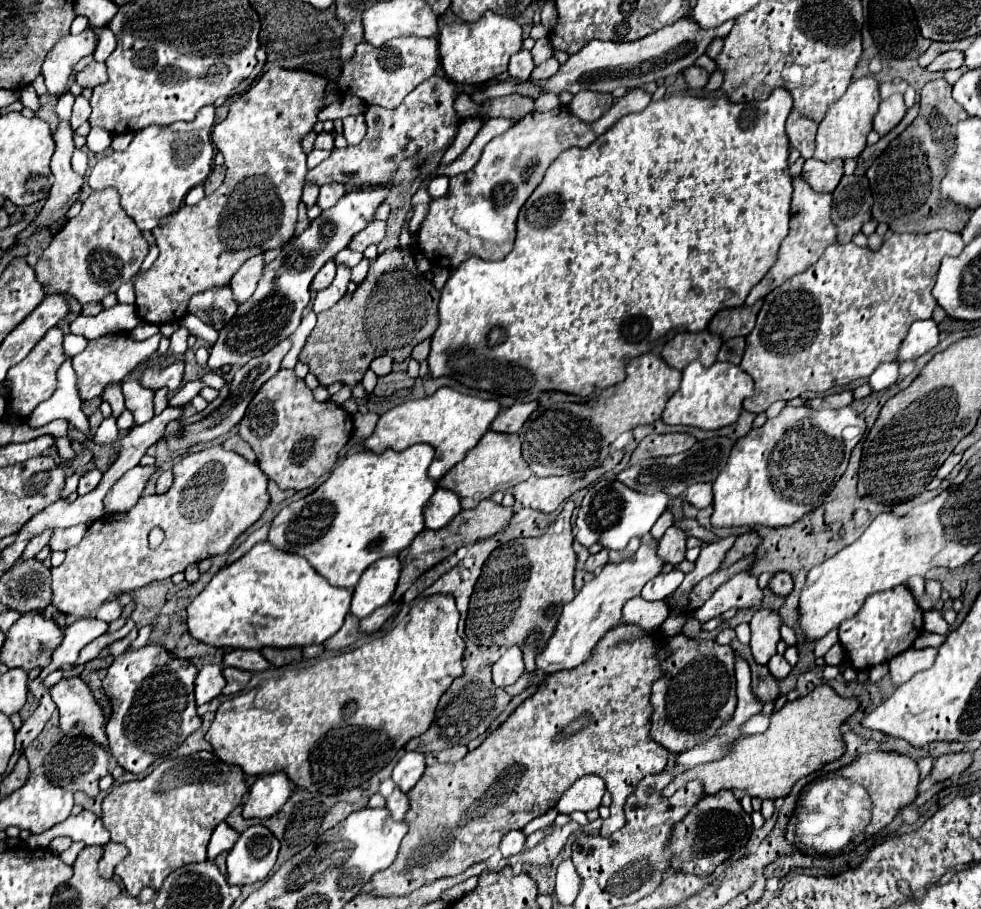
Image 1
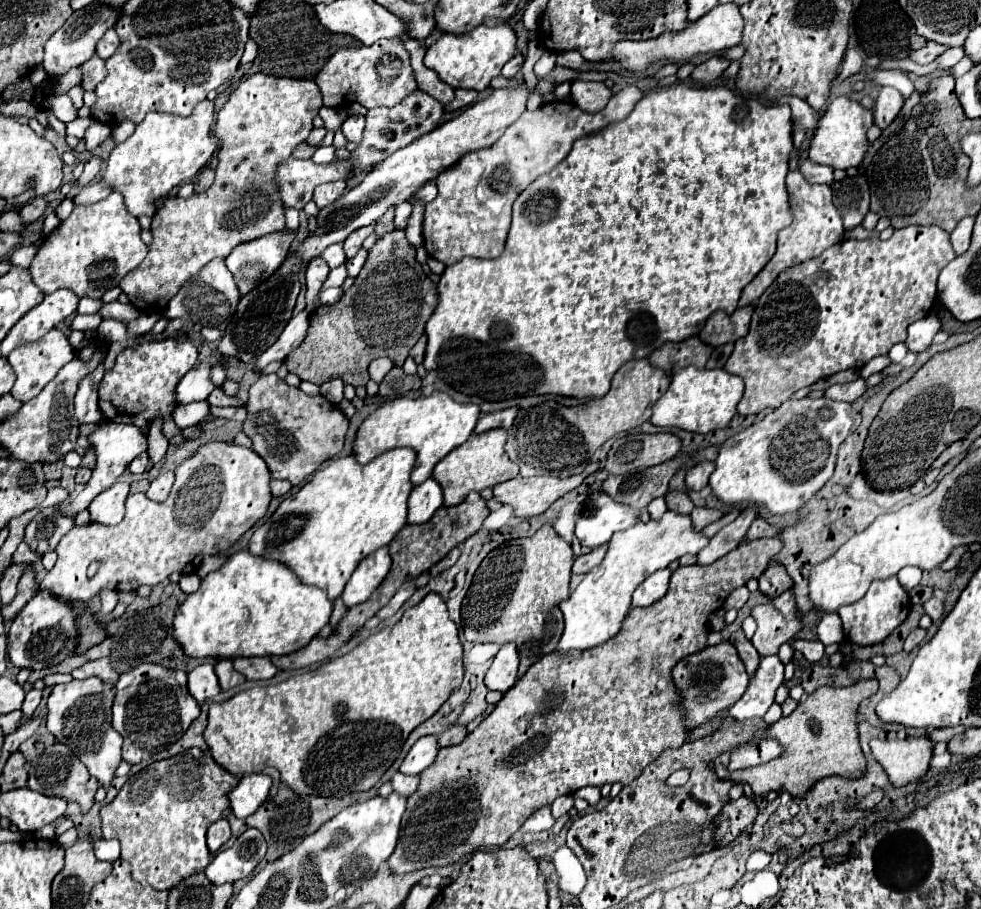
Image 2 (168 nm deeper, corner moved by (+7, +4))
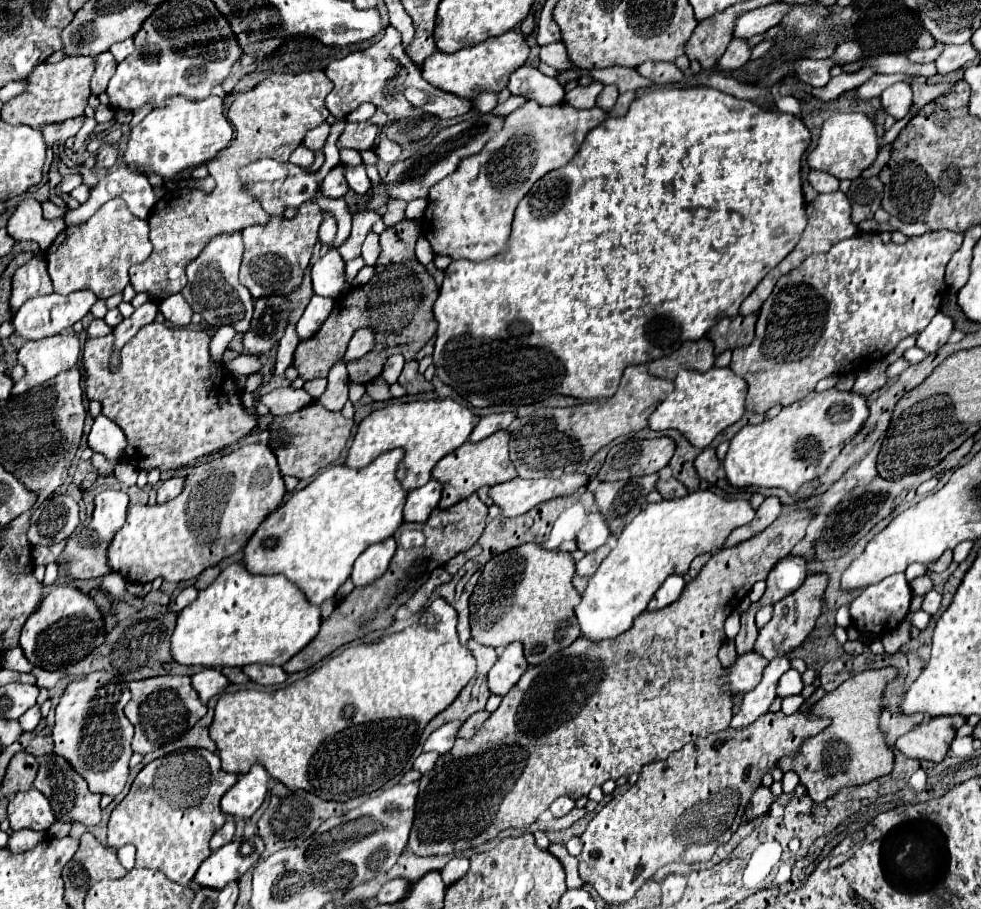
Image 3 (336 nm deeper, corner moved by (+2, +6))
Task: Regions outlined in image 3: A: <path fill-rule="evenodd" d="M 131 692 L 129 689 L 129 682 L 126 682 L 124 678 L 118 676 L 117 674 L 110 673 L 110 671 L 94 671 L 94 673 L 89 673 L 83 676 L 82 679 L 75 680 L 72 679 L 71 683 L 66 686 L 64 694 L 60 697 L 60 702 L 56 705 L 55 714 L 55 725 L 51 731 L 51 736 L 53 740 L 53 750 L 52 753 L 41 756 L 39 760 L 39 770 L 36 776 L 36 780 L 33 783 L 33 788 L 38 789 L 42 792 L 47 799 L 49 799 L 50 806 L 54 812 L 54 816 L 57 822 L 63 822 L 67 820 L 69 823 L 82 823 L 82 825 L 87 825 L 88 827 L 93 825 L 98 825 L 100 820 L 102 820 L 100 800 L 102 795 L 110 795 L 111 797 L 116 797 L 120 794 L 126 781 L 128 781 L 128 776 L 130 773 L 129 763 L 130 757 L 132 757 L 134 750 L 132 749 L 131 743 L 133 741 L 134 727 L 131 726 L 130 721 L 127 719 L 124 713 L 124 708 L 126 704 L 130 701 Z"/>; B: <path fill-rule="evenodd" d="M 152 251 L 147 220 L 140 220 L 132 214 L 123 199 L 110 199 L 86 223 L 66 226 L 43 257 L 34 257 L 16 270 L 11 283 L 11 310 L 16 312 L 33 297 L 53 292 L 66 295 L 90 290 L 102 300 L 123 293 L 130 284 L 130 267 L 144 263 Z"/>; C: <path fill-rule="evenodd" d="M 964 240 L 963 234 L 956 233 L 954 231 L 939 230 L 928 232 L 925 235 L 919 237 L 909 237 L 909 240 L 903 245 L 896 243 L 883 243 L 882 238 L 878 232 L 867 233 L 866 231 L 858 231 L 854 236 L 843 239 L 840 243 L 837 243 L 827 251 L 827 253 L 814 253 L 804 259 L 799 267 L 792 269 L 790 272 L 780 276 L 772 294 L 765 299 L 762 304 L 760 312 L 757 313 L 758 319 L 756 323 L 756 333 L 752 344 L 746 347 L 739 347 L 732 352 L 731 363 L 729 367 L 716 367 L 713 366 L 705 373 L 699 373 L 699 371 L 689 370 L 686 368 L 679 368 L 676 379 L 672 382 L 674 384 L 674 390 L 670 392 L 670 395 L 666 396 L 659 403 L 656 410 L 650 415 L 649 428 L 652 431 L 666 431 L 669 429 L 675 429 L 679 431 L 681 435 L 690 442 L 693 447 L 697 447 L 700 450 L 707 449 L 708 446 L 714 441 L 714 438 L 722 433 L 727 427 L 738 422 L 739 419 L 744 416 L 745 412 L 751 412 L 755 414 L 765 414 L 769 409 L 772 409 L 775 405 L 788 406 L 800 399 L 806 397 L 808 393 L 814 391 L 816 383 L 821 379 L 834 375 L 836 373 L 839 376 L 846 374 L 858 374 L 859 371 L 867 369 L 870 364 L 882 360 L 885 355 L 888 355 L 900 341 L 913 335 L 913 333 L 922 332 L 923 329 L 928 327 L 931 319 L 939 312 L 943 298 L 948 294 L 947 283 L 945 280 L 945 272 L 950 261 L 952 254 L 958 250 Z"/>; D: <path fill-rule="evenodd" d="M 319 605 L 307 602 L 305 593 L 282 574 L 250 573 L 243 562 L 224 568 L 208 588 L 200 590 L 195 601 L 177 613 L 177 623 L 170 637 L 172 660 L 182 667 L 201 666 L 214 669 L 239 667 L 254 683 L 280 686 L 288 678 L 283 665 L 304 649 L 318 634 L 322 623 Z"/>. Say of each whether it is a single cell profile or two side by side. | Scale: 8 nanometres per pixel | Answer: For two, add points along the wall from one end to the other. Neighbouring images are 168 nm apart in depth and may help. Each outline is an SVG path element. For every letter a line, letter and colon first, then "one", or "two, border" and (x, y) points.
A: two, border (52, 754), (61, 756), (85, 781), (87, 786), (100, 796)
B: two, border (44, 255), (46, 270), (54, 291)
C: two, border (728, 368), (731, 368), (741, 376), (747, 385), (744, 400), (745, 411)
D: two, border (282, 666), (251, 663), (246, 664), (242, 668)

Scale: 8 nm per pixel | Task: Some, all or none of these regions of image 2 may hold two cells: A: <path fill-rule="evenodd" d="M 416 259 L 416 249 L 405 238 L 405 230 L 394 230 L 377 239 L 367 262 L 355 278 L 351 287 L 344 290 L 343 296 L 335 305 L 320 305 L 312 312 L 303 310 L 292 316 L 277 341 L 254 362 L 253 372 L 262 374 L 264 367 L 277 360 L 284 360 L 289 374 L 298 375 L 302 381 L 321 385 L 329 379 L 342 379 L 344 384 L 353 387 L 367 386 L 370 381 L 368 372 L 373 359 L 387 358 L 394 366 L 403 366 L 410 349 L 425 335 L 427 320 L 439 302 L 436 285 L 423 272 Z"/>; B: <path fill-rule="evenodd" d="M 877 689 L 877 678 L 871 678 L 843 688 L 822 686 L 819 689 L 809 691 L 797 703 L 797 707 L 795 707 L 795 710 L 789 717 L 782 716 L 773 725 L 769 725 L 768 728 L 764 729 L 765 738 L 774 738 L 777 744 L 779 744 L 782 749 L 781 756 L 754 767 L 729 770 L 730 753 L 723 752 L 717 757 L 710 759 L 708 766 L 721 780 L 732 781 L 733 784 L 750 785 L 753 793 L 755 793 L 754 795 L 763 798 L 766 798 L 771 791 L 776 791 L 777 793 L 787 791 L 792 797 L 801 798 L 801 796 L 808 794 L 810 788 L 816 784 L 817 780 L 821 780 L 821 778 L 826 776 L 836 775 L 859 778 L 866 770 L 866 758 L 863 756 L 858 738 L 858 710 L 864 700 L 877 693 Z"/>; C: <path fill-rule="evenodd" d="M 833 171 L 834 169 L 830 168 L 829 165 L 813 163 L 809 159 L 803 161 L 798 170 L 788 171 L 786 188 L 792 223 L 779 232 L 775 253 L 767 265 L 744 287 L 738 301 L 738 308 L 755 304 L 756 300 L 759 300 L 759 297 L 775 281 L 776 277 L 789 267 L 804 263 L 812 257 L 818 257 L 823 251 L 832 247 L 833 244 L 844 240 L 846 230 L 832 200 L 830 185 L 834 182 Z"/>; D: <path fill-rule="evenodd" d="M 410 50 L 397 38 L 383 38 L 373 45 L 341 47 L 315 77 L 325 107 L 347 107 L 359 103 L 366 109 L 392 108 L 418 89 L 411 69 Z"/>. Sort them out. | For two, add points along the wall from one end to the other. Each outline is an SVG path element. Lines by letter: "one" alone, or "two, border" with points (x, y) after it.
A: two, border (310, 314), (304, 338), (284, 359)
B: one
C: two, border (800, 169), (802, 175), (809, 182), (823, 183), (829, 186)
D: one

